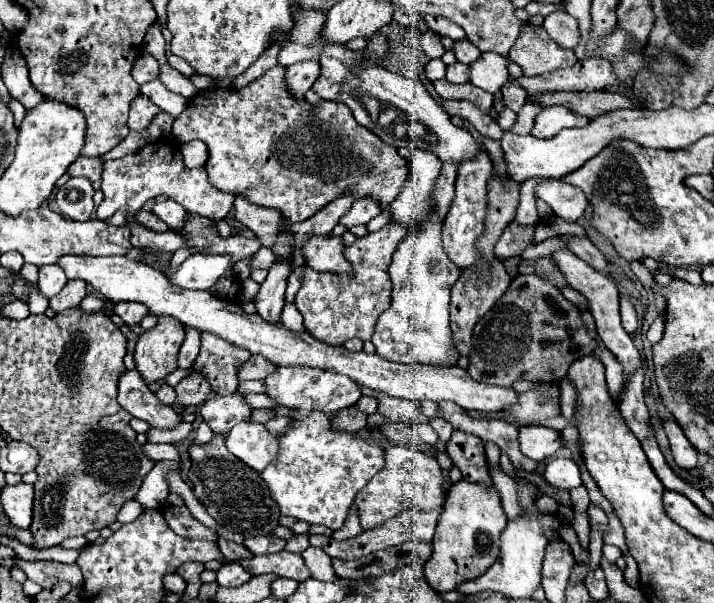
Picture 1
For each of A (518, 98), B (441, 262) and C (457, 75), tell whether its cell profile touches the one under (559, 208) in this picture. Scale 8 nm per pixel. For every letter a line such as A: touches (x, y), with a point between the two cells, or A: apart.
A: apart
B: apart
C: apart

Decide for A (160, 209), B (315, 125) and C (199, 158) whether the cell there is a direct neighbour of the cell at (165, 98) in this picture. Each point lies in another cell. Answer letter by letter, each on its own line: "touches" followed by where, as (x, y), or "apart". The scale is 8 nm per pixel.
A: apart
B: touches (182, 110)
C: apart

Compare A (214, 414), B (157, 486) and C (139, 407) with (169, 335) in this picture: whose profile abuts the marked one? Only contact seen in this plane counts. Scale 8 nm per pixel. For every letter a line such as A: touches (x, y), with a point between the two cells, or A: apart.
A: apart
B: apart
C: touches (141, 375)

